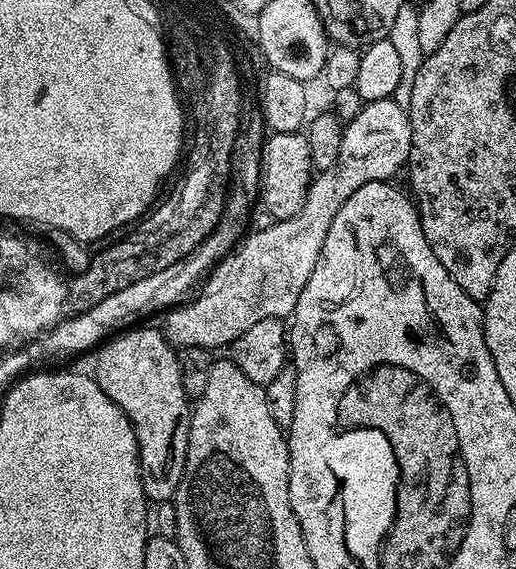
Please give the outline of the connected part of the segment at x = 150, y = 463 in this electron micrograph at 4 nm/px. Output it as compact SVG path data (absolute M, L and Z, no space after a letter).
M159 328L130 330L98 347L93 377L101 392L123 409L135 430L139 445L139 479L145 496L152 503L170 503L185 472L193 410L181 384L179 354L167 341L167 335Z

